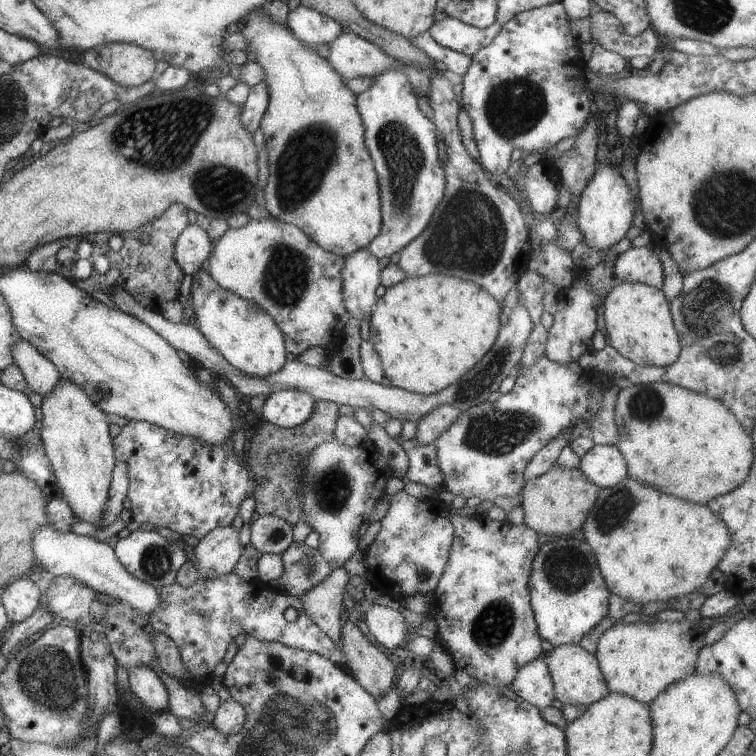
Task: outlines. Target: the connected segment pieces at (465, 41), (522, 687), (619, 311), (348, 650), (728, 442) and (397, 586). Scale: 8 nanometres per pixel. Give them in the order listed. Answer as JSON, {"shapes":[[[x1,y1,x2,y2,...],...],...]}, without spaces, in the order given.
{"shapes":[[[446,17,435,21,429,28,431,37,450,50,474,56,478,50,488,46,500,32,503,24,495,22,483,29,469,25,459,19]],[[544,658,524,664,511,684,522,700,542,709,557,704,554,684]],[[619,282,604,298,604,318,607,344,634,364,664,368,678,360,680,337,670,314,669,300,661,289,644,283]],[[345,619,338,641,345,654,345,664,358,684,375,699,380,699,392,688,399,662,371,644,352,621]],[[668,382,638,383,620,389,615,422,620,438,615,446,626,460,628,477,694,504,710,504,716,496,738,488,748,478,755,459,754,440,730,408,716,398]],[[399,491,391,496,390,507,381,519,381,529,372,544,364,550,365,566,370,573,370,584,380,584,386,594,399,601,414,594,432,594,438,586,448,562,449,550,454,538,454,525,451,521,452,505,439,498,419,499,405,491]]]}

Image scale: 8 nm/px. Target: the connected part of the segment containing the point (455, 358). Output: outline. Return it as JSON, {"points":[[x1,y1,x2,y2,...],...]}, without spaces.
{"points":[[444,275,406,277,377,298,370,318,369,341,378,352,384,376,390,379,392,387,430,395,456,382,486,356,498,338,503,310,486,290,472,281]]}

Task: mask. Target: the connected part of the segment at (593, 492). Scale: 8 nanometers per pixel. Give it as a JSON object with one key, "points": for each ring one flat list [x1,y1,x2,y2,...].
{"points":[[558,464,534,478,527,480,523,488,522,508,524,509,524,523,537,533,562,536,584,526,586,514,594,506,598,498,599,488,586,478,581,468,560,468]]}

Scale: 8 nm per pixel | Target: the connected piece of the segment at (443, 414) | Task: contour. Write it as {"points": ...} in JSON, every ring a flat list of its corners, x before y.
{"points":[[440,404,434,410,425,414,417,423,418,430,414,440,419,445,433,443,442,432,450,428,450,424,456,420,461,411,448,404]]}

